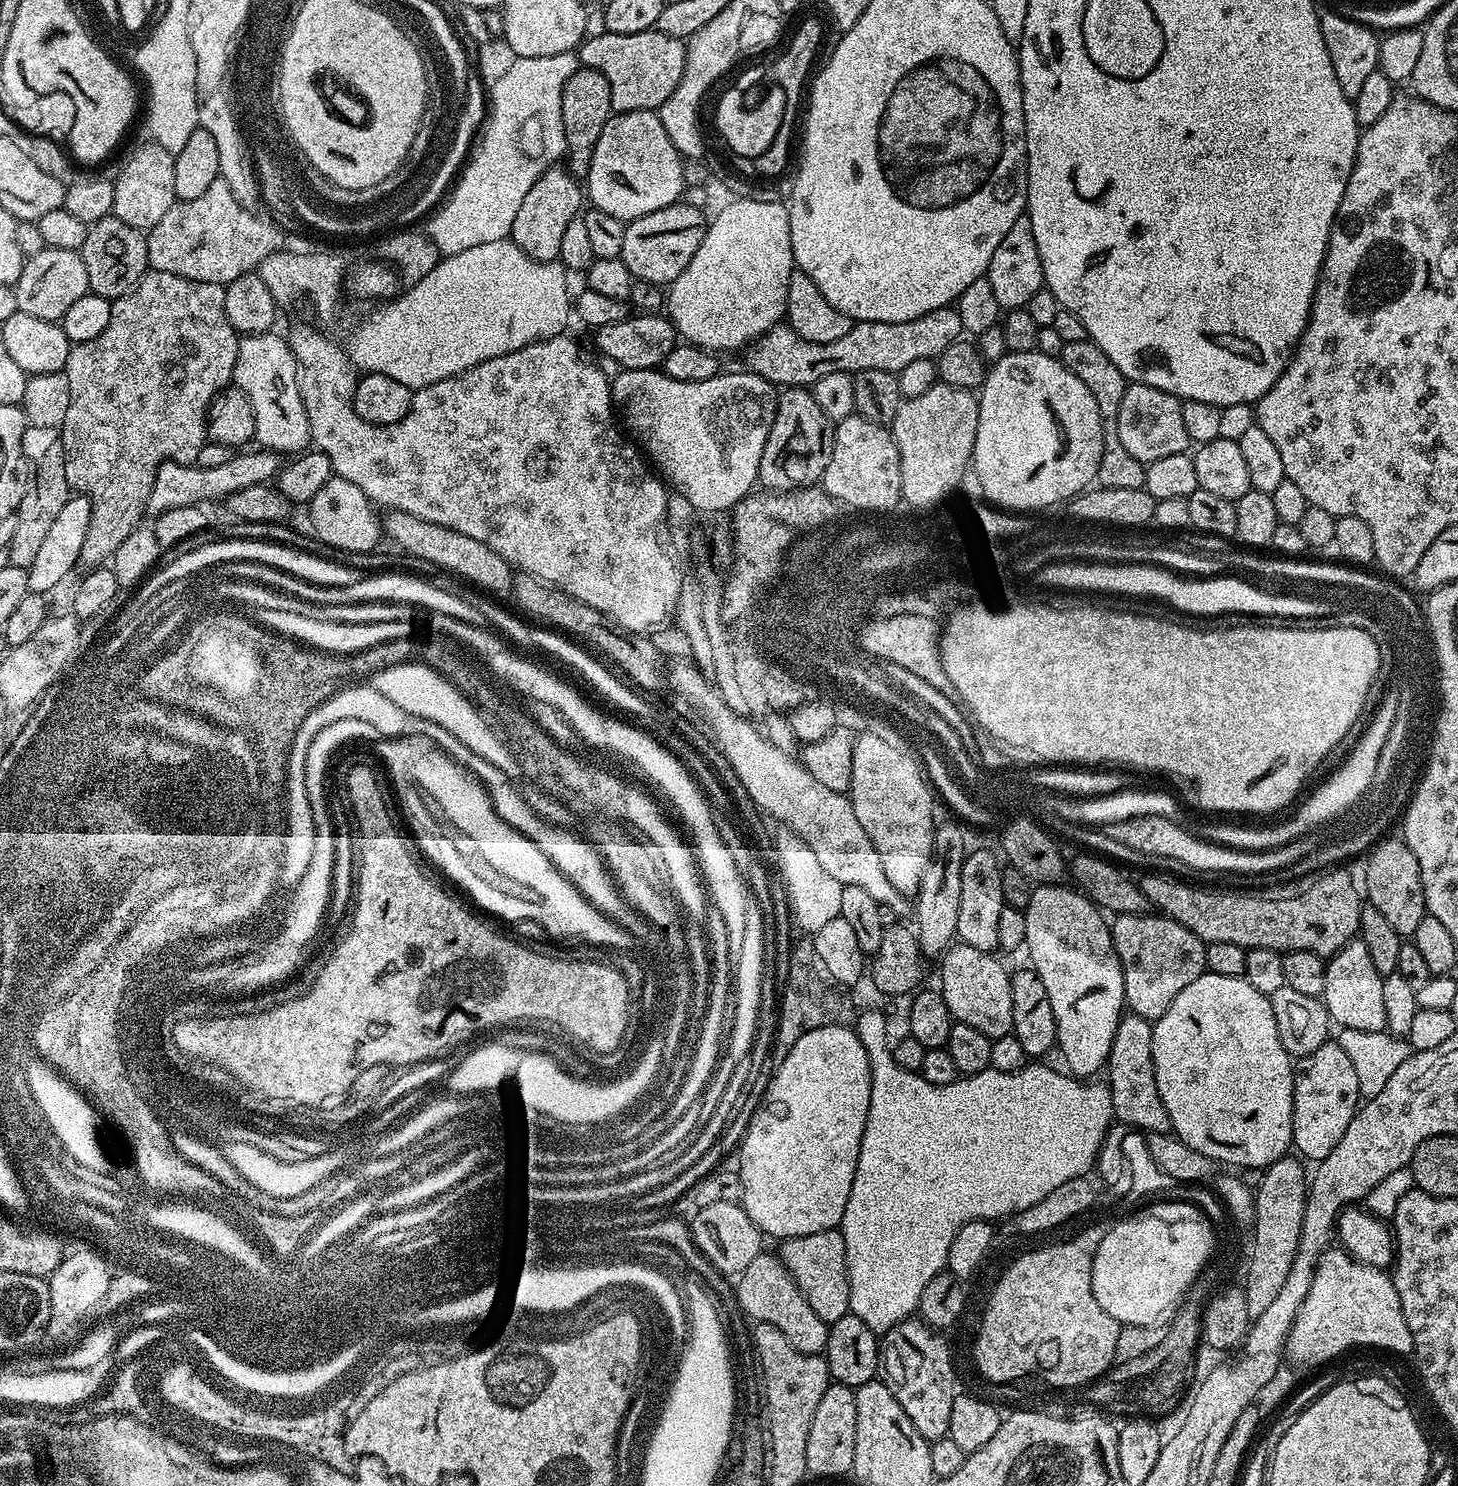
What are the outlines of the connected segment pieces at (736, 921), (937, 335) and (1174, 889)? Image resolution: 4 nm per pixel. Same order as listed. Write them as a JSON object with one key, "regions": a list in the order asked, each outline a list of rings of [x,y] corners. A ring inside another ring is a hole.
{"regions":[[[[624,726],[613,735],[612,740],[615,743],[612,752],[617,757],[625,756],[626,759],[633,760],[640,767],[641,774],[649,776],[660,787],[661,794],[680,811],[685,826],[692,831],[693,841],[691,840],[691,843],[694,845],[694,855],[710,897],[711,907],[716,908],[718,914],[722,914],[722,918],[726,922],[729,953],[736,954],[742,950],[746,910],[750,907],[750,893],[748,885],[744,883],[744,879],[740,876],[734,858],[730,858],[730,850],[726,850],[726,846],[718,834],[713,805],[706,799],[692,773],[686,771],[680,759],[674,753],[668,751],[659,739],[652,737],[651,740],[646,733],[639,732],[636,728],[626,729],[626,726]]],[[[955,307],[939,308],[922,318],[910,322],[878,322],[861,320],[853,323],[850,334],[837,338],[834,342],[806,342],[787,323],[775,324],[765,336],[752,341],[747,349],[747,371],[768,379],[775,386],[803,388],[818,382],[825,374],[839,372],[857,373],[864,370],[884,370],[897,373],[902,366],[914,362],[917,358],[935,360],[956,340],[965,335],[962,318]]],[[[1333,866],[1315,873],[1314,878],[1307,882],[1299,879],[1290,884],[1276,884],[1272,888],[1255,890],[1217,890],[1211,886],[1193,886],[1176,879],[1172,874],[1144,874],[1144,877],[1139,877],[1138,883],[1142,894],[1146,894],[1149,905],[1157,913],[1186,926],[1186,930],[1198,934],[1205,945],[1234,942],[1247,949],[1272,948],[1281,954],[1313,952],[1327,958],[1342,950],[1342,946],[1346,946],[1351,940],[1357,939],[1360,931],[1362,892],[1357,881],[1356,884],[1352,881],[1351,874],[1342,869],[1343,867]]]]}

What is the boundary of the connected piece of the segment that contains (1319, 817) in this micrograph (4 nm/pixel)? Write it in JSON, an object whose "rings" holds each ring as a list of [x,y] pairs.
{"rings":[[[1388,688],[1381,702],[1376,706],[1373,714],[1369,717],[1363,736],[1353,747],[1346,758],[1338,765],[1338,769],[1326,782],[1320,785],[1298,808],[1296,814],[1289,819],[1294,825],[1290,834],[1296,834],[1299,839],[1308,836],[1312,831],[1322,828],[1322,825],[1336,819],[1350,806],[1355,807],[1363,795],[1368,791],[1374,781],[1375,770],[1378,764],[1378,756],[1384,747],[1384,742],[1394,724],[1394,717],[1398,709],[1398,690]]]}

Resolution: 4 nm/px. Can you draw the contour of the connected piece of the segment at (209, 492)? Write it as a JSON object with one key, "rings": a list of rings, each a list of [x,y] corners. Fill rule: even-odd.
{"rings":[[[240,450],[232,455],[230,462],[222,466],[213,466],[210,470],[197,468],[167,460],[158,466],[154,474],[154,486],[150,486],[150,498],[146,509],[149,517],[155,518],[166,510],[178,510],[180,506],[207,505],[207,500],[220,500],[233,496],[238,490],[246,490],[246,486],[268,484],[279,473],[282,467],[282,456],[278,452]]]}

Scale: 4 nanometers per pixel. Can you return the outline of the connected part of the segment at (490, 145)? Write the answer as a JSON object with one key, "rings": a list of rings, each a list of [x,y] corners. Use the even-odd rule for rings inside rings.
{"rings":[[[571,51],[538,58],[518,56],[511,62],[513,64],[492,84],[492,104],[490,100],[486,108],[486,119],[483,121],[482,131],[450,195],[427,217],[426,234],[444,256],[462,254],[462,250],[482,246],[482,242],[509,239],[514,226],[514,217],[518,215],[518,210],[530,191],[530,186],[534,186],[534,182],[542,178],[546,169],[553,167],[559,161],[556,160],[559,156],[561,159],[565,155],[562,90],[576,69],[581,67],[579,55]]]}

